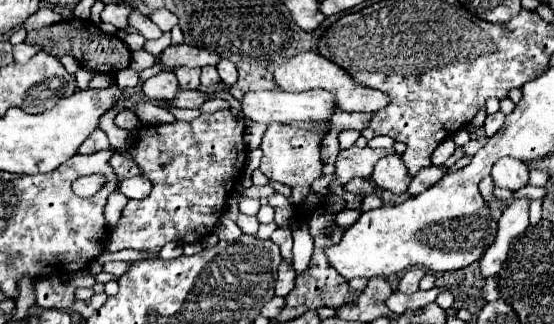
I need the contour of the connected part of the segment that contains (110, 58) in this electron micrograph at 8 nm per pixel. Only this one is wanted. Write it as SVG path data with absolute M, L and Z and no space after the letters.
M72 17L68 21L60 21L56 25L30 31L26 37L28 45L42 45L46 53L54 57L70 55L74 57L84 69L90 69L94 73L106 73L114 75L130 65L130 49L120 41L116 35L104 33L100 27L84 27L84 21L78 17Z

